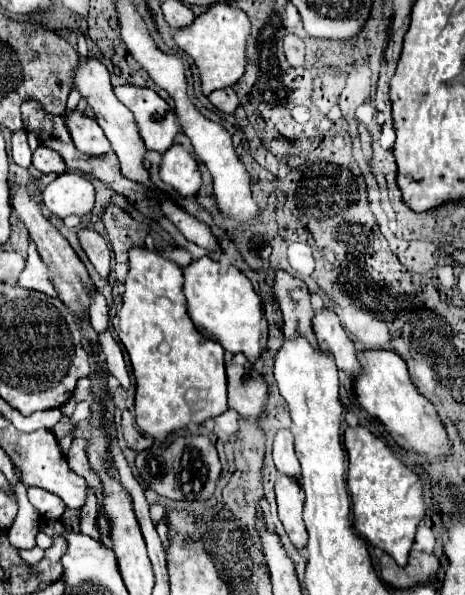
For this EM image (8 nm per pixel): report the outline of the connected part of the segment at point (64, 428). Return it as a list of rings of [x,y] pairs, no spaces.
[[[61,416],[61,420],[51,428],[51,432],[53,432],[57,438],[63,438],[63,436],[75,432],[75,424],[71,424],[67,416]]]

